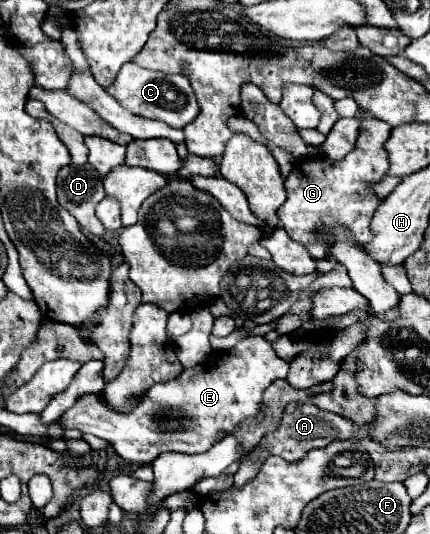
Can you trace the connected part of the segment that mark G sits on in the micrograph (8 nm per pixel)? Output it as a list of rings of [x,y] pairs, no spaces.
[[[359,110],[357,114],[361,122],[359,138],[349,156],[341,162],[333,162],[325,156],[315,156],[311,160],[299,160],[293,168],[293,172],[285,180],[285,192],[287,200],[277,210],[277,216],[285,228],[285,232],[299,244],[303,244],[309,254],[317,260],[329,258],[329,246],[317,246],[317,230],[323,226],[345,226],[353,232],[353,240],[357,244],[365,244],[369,240],[371,230],[369,222],[373,218],[375,208],[381,204],[377,196],[373,196],[371,184],[375,180],[381,180],[389,168],[387,156],[385,156],[385,142],[391,134],[391,126],[387,122],[381,122],[373,118],[369,112]]]

